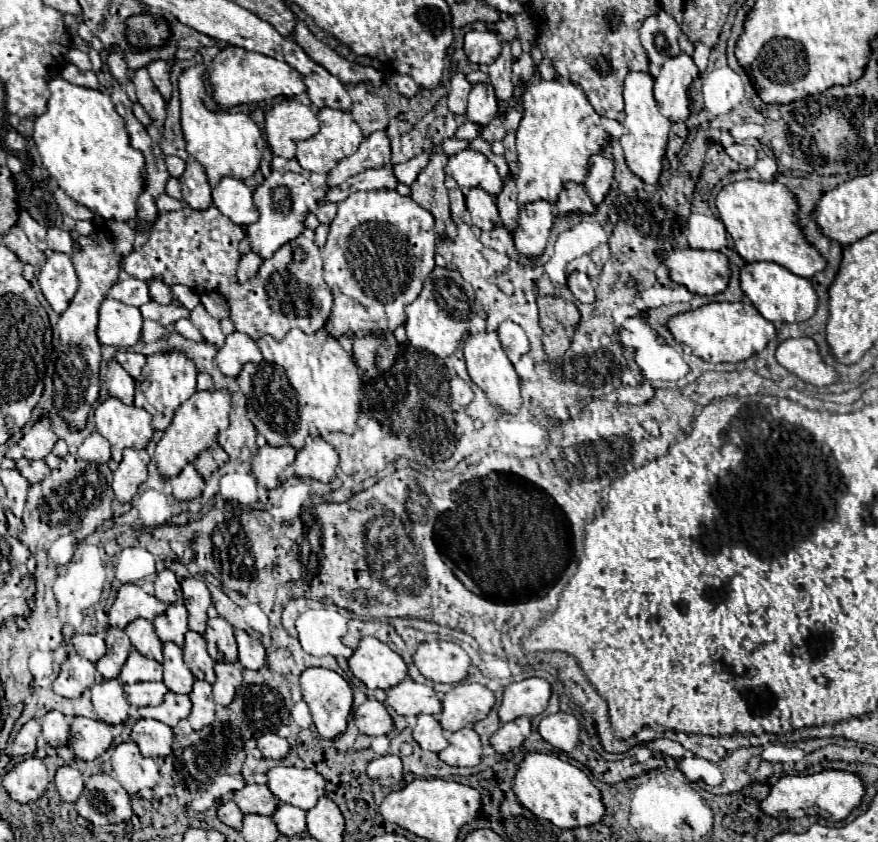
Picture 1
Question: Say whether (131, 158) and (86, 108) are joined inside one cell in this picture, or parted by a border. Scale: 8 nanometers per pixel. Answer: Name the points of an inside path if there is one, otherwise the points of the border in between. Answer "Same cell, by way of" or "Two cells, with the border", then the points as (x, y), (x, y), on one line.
Same cell, by way of (106, 135)

